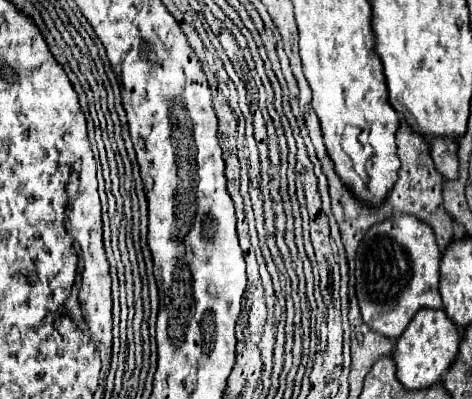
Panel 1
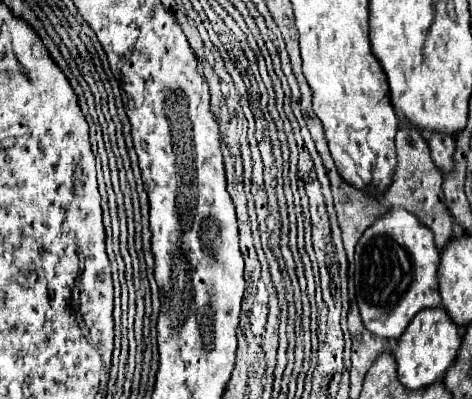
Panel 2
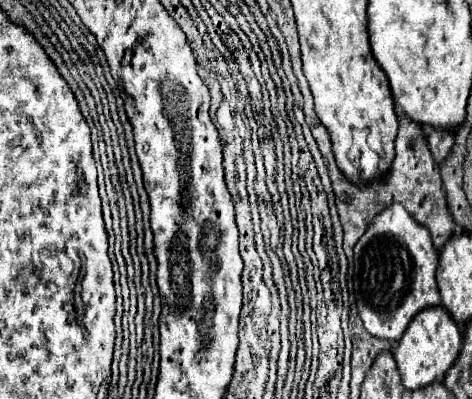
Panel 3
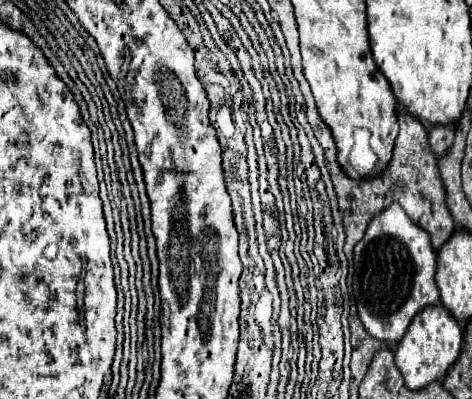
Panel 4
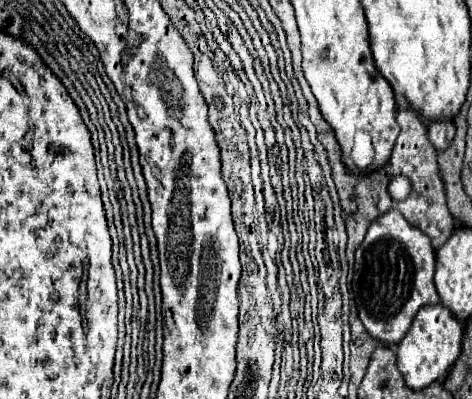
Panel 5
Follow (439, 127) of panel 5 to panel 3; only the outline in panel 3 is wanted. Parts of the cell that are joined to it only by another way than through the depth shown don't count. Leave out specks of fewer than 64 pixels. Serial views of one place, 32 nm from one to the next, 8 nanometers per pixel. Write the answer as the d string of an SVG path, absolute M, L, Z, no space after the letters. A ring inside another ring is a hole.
M432 130L428 136L428 146L430 146L430 152L436 158L436 162L442 164L446 160L446 156L450 156L450 150L454 146L454 134L444 132L444 130Z

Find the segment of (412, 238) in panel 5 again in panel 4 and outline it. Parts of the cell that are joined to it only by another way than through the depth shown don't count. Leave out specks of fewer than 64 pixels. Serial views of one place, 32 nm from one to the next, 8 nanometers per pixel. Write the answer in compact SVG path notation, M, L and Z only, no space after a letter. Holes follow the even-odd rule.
M390 204L370 222L364 238L354 248L352 288L364 328L378 340L398 342L422 308L440 304L434 272L436 252L428 232L412 224L400 204Z

